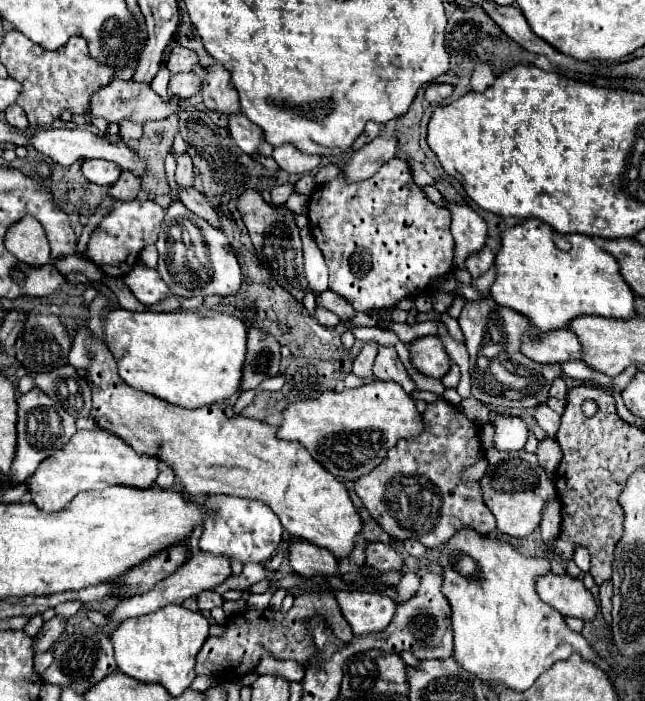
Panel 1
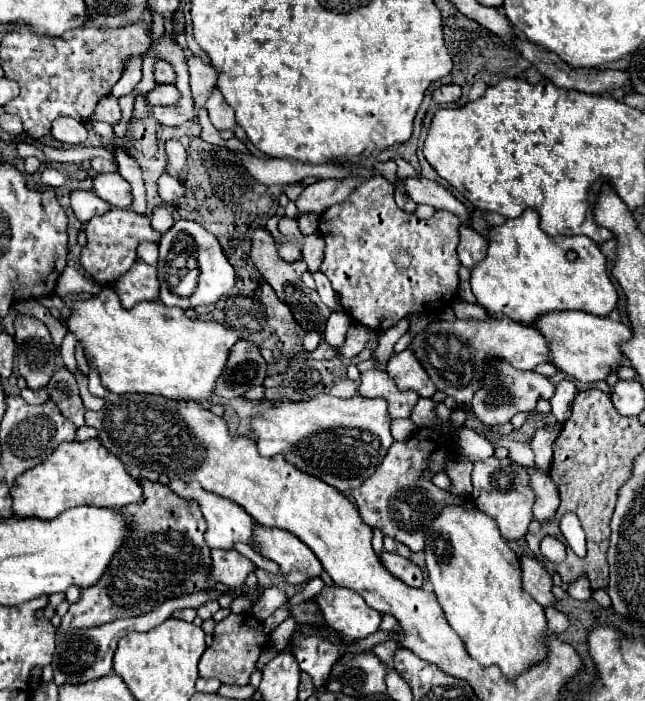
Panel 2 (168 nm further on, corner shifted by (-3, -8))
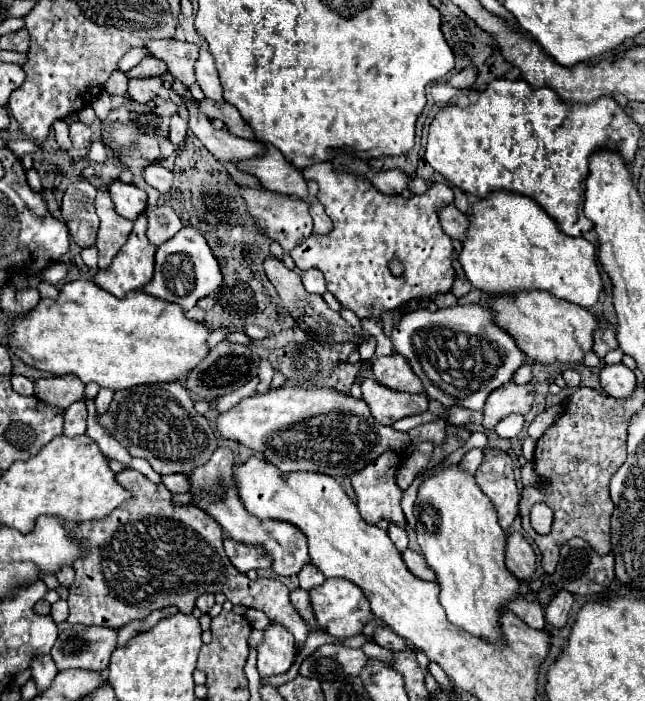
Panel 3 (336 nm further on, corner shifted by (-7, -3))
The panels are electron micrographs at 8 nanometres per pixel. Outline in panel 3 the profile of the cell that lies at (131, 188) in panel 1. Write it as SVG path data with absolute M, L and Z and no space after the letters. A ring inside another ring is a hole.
M74 181L68 185L62 199L62 219L78 247L92 247L98 233L98 215L92 207L96 187L88 181Z

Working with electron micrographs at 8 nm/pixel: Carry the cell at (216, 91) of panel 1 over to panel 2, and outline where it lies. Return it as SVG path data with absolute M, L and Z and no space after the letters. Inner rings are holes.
M188 56L188 72L190 72L190 88L192 88L192 98L196 102L198 108L206 106L208 94L216 88L216 80L218 80L218 70L196 58L196 56Z

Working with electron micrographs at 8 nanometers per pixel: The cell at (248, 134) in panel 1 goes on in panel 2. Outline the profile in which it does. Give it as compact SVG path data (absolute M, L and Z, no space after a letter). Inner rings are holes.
M220 90L212 92L212 96L208 98L206 108L208 108L208 114L210 114L210 122L214 124L216 130L230 130L230 132L234 132L234 128L236 128L234 112L226 104L224 96L220 94Z

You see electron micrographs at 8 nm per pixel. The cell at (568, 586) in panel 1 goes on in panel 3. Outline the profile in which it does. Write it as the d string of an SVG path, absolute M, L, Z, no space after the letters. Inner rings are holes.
M510 533L506 537L506 551L504 551L504 563L506 569L516 575L516 579L524 581L532 577L536 567L536 555L530 547L530 543L520 533Z

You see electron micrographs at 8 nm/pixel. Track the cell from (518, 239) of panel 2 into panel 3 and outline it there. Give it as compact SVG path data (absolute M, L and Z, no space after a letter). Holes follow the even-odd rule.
M492 191L472 205L468 213L468 231L466 239L462 241L458 261L470 283L488 295L512 293L518 289L544 289L568 303L590 309L602 293L602 279L596 265L596 247L584 237L564 235L556 223L552 223L552 219L540 209L540 205L536 205L536 201L518 193Z

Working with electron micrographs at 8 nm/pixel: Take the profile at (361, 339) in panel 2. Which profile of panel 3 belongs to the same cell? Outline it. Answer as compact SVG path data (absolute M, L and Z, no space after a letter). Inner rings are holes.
M262 359L260 361L260 367L258 367L258 393L266 393L270 389L270 383L272 383L272 377L274 377L274 367L270 365L270 361Z

